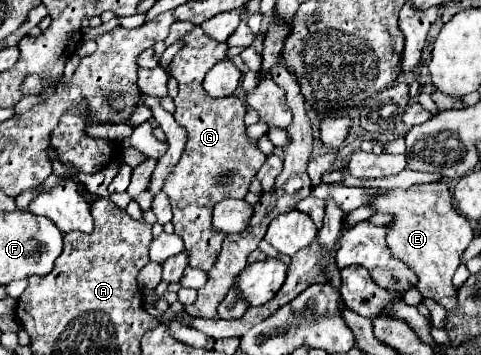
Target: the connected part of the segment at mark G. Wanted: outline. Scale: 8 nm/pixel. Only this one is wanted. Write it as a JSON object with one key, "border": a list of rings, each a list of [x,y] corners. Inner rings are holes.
{"border":[[[195,26],[187,36],[183,36],[185,40],[185,46],[175,54],[175,58],[171,60],[169,64],[169,74],[177,78],[179,82],[179,94],[175,96],[175,120],[177,124],[181,124],[185,130],[187,130],[187,144],[183,148],[183,154],[179,158],[179,162],[175,164],[173,172],[167,176],[167,182],[163,186],[163,192],[169,196],[169,202],[171,202],[171,208],[173,208],[173,226],[175,226],[175,234],[183,238],[185,242],[185,250],[189,252],[189,266],[193,268],[201,268],[201,270],[209,270],[211,264],[215,262],[219,250],[221,250],[221,242],[225,238],[225,234],[221,232],[215,232],[213,226],[211,226],[211,212],[213,212],[213,206],[219,202],[219,200],[225,200],[225,198],[245,198],[247,194],[247,188],[253,180],[253,176],[257,174],[257,170],[261,168],[261,164],[265,162],[265,154],[257,148],[257,140],[251,140],[247,138],[245,134],[245,124],[243,124],[243,116],[245,116],[245,106],[243,102],[237,98],[237,96],[227,96],[227,98],[211,98],[207,94],[203,94],[203,78],[207,74],[209,68],[213,68],[217,62],[225,60],[225,54],[227,54],[227,44],[219,44],[217,40],[211,40],[201,26]],[[223,172],[233,172],[233,180],[231,184],[219,184],[217,178],[219,174]]]}

